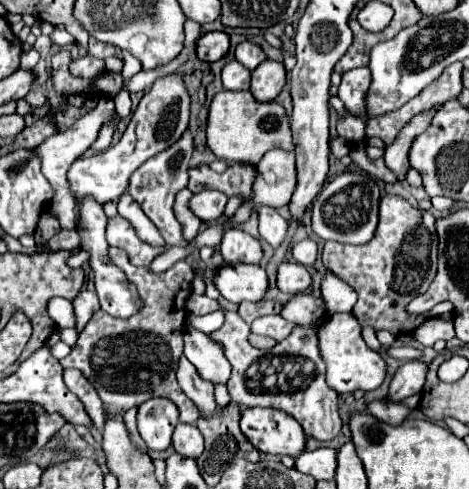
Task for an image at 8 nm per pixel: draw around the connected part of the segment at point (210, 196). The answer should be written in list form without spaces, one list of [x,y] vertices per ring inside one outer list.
[[[205,190],[205,192],[199,192],[191,198],[189,206],[191,210],[203,220],[203,222],[213,222],[217,220],[223,210],[225,210],[225,204],[227,204],[227,196],[221,194],[219,190]]]

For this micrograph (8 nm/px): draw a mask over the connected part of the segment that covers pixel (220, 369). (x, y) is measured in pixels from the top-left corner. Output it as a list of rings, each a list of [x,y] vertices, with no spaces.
[[[187,326],[185,340],[185,356],[199,370],[199,376],[211,384],[227,384],[231,374],[231,364],[223,356],[217,342],[213,342],[207,334]]]

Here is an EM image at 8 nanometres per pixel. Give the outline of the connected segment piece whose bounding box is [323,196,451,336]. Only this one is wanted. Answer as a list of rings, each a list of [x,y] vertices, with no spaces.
[[[383,196],[379,204],[379,226],[371,242],[361,246],[325,242],[323,264],[327,270],[339,274],[355,292],[357,304],[353,306],[353,316],[359,320],[361,328],[371,326],[375,332],[389,330],[391,334],[409,334],[425,320],[439,314],[449,314],[451,304],[441,302],[433,310],[409,316],[405,306],[413,296],[427,290],[431,280],[437,274],[437,234],[435,218],[431,212],[413,208],[405,198]]]

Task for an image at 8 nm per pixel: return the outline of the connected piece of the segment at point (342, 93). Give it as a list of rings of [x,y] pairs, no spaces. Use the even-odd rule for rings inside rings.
[[[355,68],[347,74],[343,74],[343,82],[339,84],[339,100],[345,104],[347,110],[351,110],[351,114],[355,116],[363,116],[365,108],[363,108],[363,98],[365,92],[371,84],[371,74],[369,68]]]

